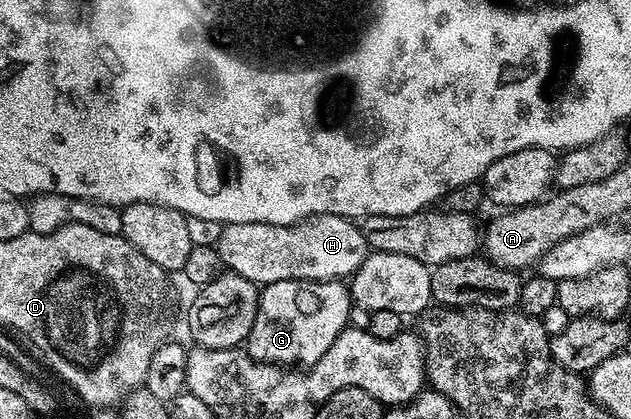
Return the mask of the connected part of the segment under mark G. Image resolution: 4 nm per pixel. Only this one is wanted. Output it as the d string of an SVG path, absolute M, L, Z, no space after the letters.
M279 281L260 289L260 304L256 306L254 323L246 342L246 351L255 361L265 361L268 365L285 367L307 367L318 363L322 355L330 349L330 343L338 339L343 329L349 328L348 313L353 306L349 286L338 281Z

